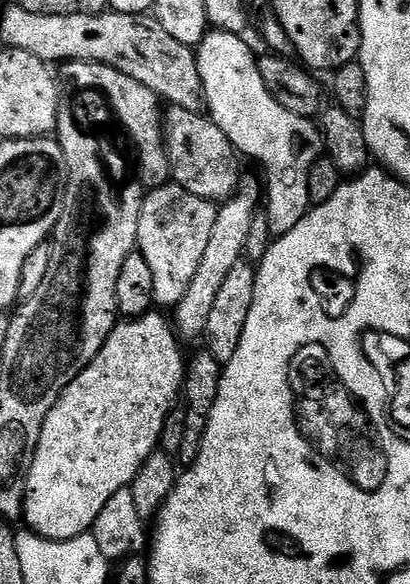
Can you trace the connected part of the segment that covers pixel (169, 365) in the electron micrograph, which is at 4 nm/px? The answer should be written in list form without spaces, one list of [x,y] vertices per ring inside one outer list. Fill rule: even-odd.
[[[150,310],[143,316],[122,319],[97,357],[66,386],[51,414],[47,414],[29,477],[25,480],[23,520],[37,535],[48,540],[70,540],[86,535],[95,518],[99,518],[103,506],[107,506],[119,490],[129,488],[143,462],[158,451],[160,444],[157,443],[165,432],[169,411],[182,395],[187,367],[187,356],[181,353],[182,341],[174,321],[160,314],[165,315]]]

